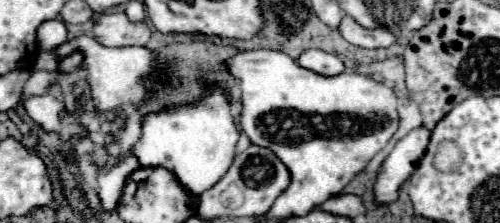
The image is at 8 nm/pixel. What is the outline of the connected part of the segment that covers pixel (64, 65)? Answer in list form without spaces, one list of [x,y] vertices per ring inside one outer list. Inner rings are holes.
[[[79,52],[71,54],[69,58],[65,58],[65,60],[59,64],[59,74],[65,74],[65,72],[75,72],[75,70],[79,70],[79,64],[81,64],[81,60],[83,60],[83,56],[81,56]]]

